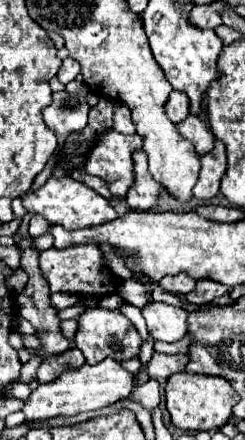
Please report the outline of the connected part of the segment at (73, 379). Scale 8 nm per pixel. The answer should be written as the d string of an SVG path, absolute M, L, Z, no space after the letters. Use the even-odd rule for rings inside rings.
M105 357L101 363L97 365L83 365L79 369L73 371L65 371L59 379L39 385L31 397L27 399L25 407L21 409L25 413L27 419L43 419L43 417L71 417L83 411L93 411L93 409L101 409L107 405L117 403L123 397L129 397L135 385L135 375L129 373L127 369L123 369L123 365L111 357Z

